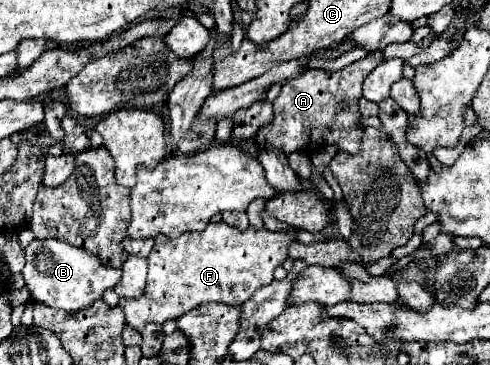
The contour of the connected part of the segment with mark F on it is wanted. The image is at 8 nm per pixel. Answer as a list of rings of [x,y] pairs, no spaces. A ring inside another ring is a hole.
[[[209,223],[207,229],[181,233],[175,241],[169,239],[167,235],[157,235],[155,247],[147,257],[149,275],[145,293],[141,295],[141,299],[119,299],[117,305],[125,315],[125,323],[135,331],[143,331],[147,323],[165,323],[167,319],[177,319],[187,311],[199,307],[201,303],[215,301],[215,303],[241,305],[253,295],[255,289],[269,285],[273,281],[273,271],[277,265],[283,263],[283,259],[287,257],[287,247],[293,241],[295,241],[295,229],[291,233],[267,231],[267,229],[237,231],[227,223]]]

